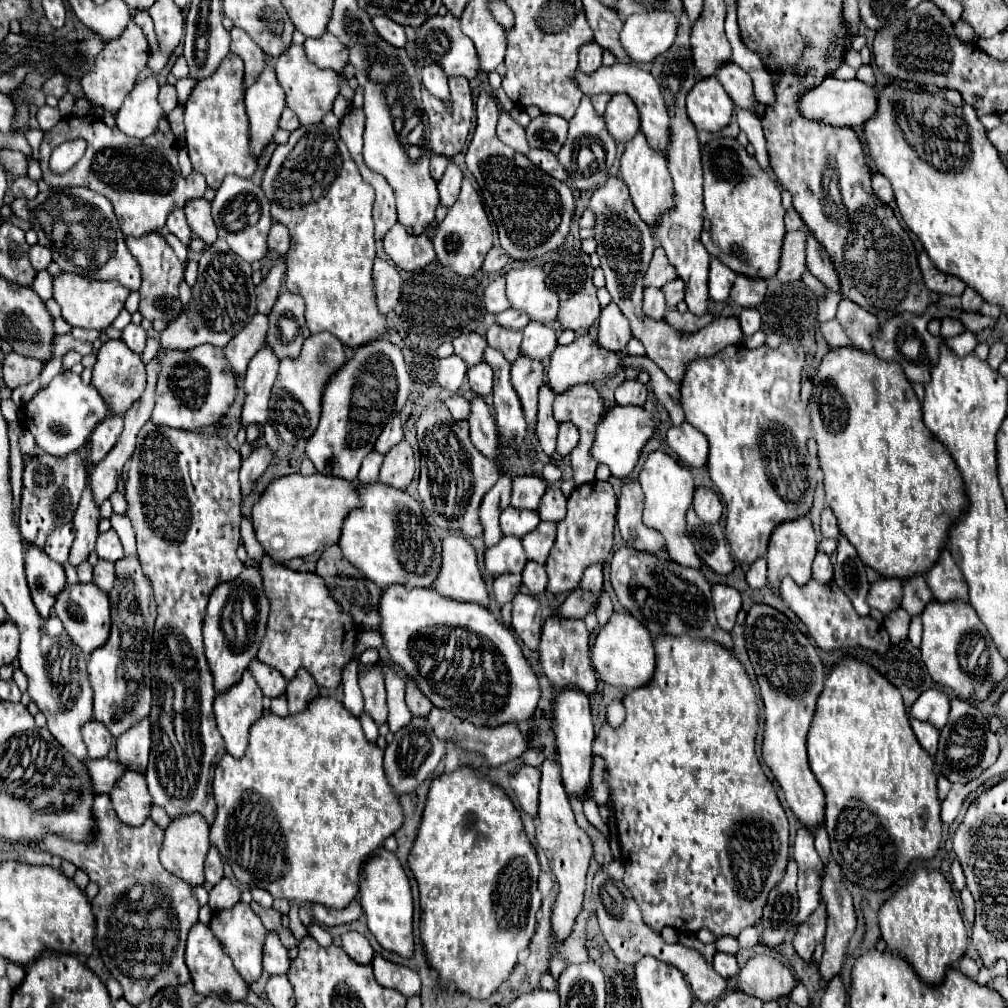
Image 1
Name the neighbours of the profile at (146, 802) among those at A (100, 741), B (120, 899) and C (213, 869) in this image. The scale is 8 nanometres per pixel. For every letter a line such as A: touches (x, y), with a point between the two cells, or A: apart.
A: apart
B: touches (121, 819)
C: apart

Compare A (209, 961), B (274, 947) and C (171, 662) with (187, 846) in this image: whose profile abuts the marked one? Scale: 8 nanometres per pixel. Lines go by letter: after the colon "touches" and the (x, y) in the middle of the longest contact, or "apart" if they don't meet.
A: apart
B: apart
C: touches (194, 813)

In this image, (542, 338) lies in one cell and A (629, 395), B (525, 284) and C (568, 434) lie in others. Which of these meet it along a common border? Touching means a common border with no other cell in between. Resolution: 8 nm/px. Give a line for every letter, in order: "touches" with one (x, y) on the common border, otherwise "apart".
A: apart
B: touches (543, 323)
C: apart

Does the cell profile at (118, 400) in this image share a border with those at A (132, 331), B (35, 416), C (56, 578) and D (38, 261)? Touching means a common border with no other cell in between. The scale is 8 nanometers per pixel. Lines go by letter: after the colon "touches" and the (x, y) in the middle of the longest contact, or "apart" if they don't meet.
A: touches (129, 348)
B: touches (101, 396)
C: apart
D: apart

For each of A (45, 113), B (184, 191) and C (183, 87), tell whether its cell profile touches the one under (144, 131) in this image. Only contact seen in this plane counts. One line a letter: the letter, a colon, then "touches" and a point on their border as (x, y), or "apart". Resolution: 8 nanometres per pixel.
A: apart
B: touches (138, 137)
C: apart

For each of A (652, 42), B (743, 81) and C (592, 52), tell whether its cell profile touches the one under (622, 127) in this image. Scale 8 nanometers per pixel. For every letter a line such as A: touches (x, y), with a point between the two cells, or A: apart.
A: apart
B: apart
C: apart

